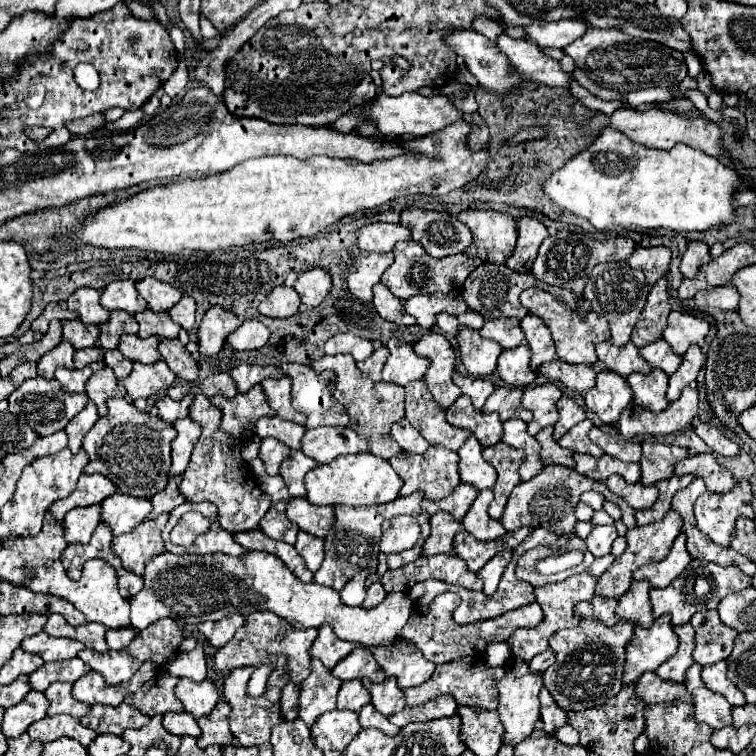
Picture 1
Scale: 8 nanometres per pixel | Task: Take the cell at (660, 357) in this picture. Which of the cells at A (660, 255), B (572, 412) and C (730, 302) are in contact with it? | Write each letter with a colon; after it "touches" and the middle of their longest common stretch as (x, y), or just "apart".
A: apart
B: apart
C: apart

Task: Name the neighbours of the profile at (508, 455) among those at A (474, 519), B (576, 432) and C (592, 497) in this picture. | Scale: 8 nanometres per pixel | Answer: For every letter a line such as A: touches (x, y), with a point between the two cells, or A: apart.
A: touches (489, 505)
B: apart
C: apart

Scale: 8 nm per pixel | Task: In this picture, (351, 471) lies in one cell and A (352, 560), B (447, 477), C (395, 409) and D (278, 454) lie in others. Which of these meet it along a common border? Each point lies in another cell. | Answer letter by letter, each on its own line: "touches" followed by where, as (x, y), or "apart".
A: touches (367, 505)
B: touches (398, 475)
C: touches (374, 454)
D: apart

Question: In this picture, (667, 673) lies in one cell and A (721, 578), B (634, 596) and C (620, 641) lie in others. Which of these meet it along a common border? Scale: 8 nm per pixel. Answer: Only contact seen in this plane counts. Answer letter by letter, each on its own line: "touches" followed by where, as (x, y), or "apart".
A: touches (681, 624)
B: apart
C: apart

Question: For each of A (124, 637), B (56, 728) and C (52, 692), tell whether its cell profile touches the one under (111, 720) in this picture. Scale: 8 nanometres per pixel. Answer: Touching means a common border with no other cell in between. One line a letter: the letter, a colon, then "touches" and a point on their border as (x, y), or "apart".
A: apart
B: touches (88, 727)
C: touches (86, 712)

